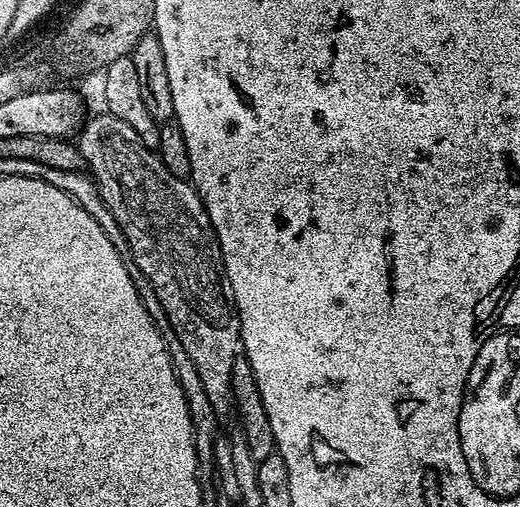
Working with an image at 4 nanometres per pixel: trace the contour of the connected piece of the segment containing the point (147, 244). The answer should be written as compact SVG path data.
M102 114L94 120L93 117L86 119L75 143L107 210L115 214L115 222L119 222L127 238L135 266L139 266L143 278L151 282L151 290L155 290L155 298L159 298L159 306L163 306L163 314L167 314L169 331L175 334L175 338L179 338L183 350L187 350L187 358L191 358L191 366L195 366L195 374L199 374L199 382L203 382L203 390L215 414L225 418L233 408L231 366L235 366L235 358L241 352L241 327L237 307L233 305L233 294L225 279L221 247L201 198L197 195L197 189L188 179L175 178L175 174L167 170L160 155L154 149L143 146L139 134L135 134L127 122L114 116Z

